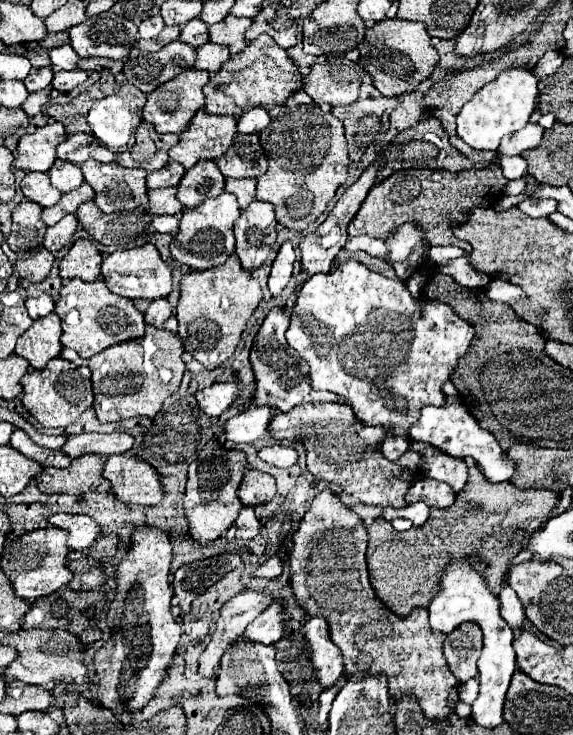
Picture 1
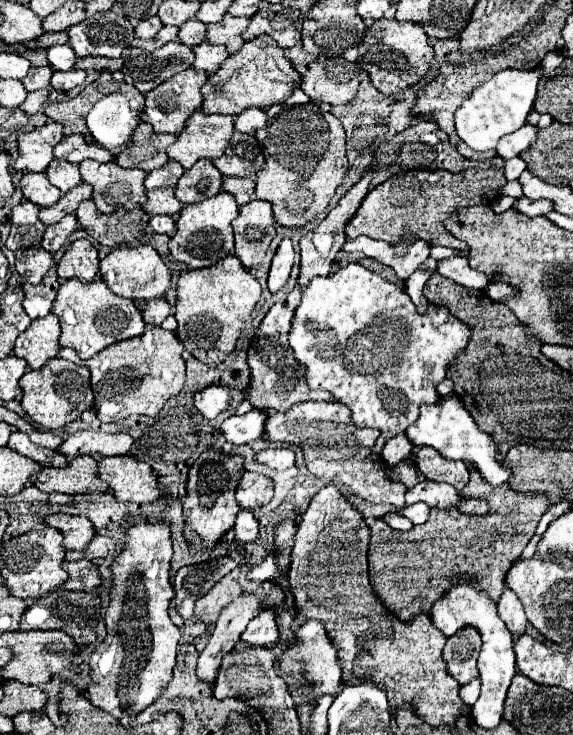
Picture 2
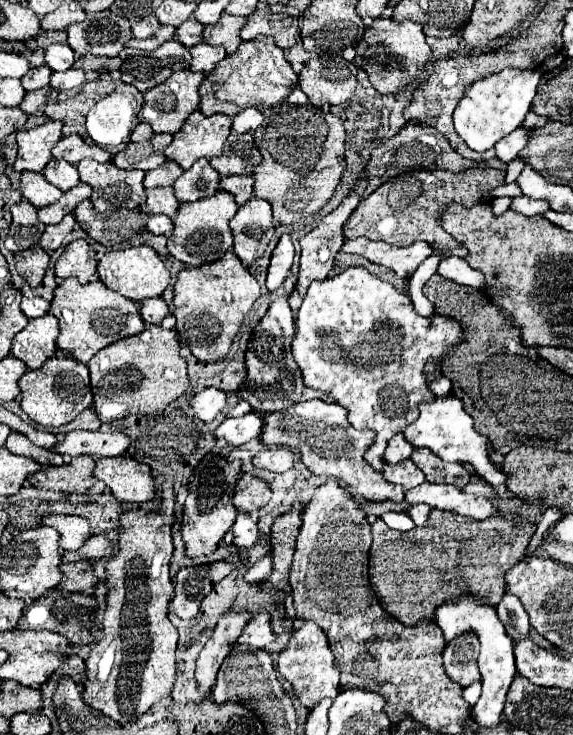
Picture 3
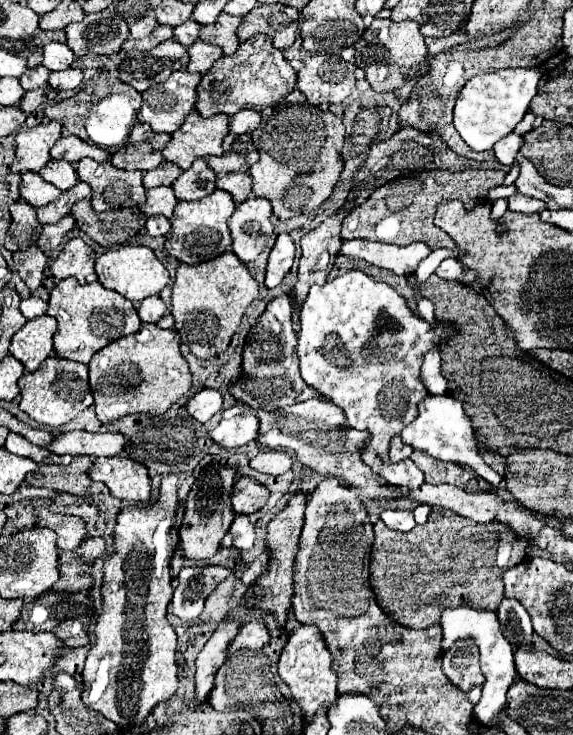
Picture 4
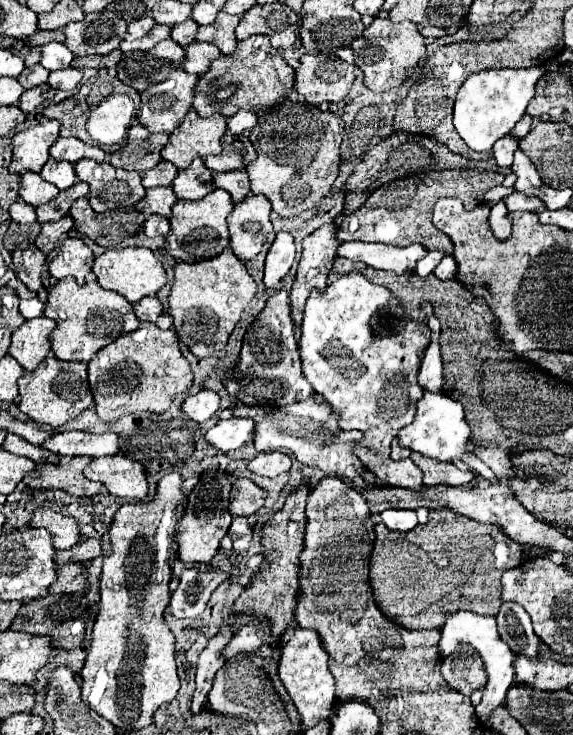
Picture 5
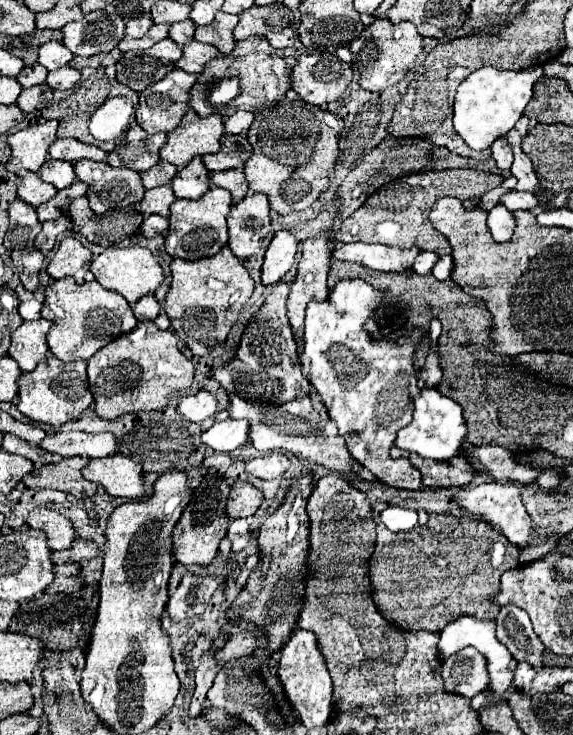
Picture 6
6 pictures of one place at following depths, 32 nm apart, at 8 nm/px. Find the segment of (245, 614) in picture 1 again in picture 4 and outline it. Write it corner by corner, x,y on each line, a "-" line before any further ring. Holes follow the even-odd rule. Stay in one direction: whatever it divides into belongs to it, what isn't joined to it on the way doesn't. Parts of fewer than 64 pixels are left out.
224,620
220,622
218,630
212,634
212,638
206,642
202,652
196,660
196,706
208,700
208,692
214,684
214,674
226,660
228,644
234,640
236,630
240,630
240,622
236,620

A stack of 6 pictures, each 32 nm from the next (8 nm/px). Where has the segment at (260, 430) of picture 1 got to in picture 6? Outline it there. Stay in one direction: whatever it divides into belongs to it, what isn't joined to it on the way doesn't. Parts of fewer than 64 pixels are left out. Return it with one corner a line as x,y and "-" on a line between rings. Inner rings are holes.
228,418
202,432
200,442
216,452
232,452
248,440
248,422

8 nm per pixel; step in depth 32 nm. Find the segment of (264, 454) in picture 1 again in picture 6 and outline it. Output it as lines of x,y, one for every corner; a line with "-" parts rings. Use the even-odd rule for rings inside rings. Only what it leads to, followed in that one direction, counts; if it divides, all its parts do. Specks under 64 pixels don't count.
274,452
270,456
260,456
246,462
246,472
262,480
274,480
282,476
288,470
288,466
290,466
290,460
284,454

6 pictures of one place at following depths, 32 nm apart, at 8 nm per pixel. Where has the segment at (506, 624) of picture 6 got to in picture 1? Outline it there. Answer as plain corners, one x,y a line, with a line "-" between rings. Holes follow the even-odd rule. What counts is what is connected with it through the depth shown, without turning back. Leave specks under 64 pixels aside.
504,580
504,590
500,594
500,616
508,622
512,630
520,630
522,624
526,622
522,603
512,588
506,584
506,580

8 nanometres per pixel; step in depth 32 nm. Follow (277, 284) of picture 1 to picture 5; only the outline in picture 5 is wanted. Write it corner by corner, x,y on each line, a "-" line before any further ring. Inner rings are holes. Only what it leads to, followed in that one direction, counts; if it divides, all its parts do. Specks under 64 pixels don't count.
278,232
268,254
266,254
266,264
264,264
264,286
272,288
276,286
292,268
296,254
294,238
288,232

